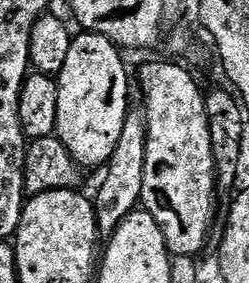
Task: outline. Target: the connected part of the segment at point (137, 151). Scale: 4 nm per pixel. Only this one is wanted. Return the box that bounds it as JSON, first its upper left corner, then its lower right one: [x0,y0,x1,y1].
[93,109,147,236]

